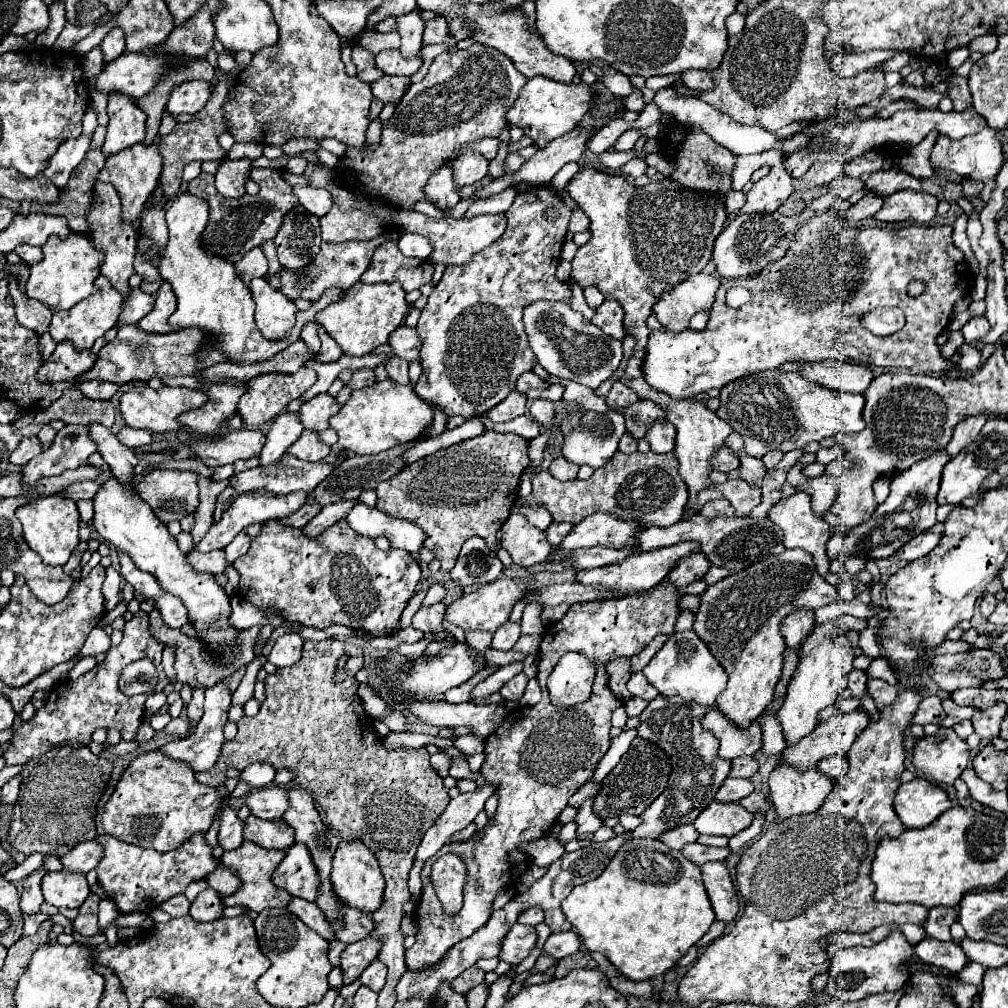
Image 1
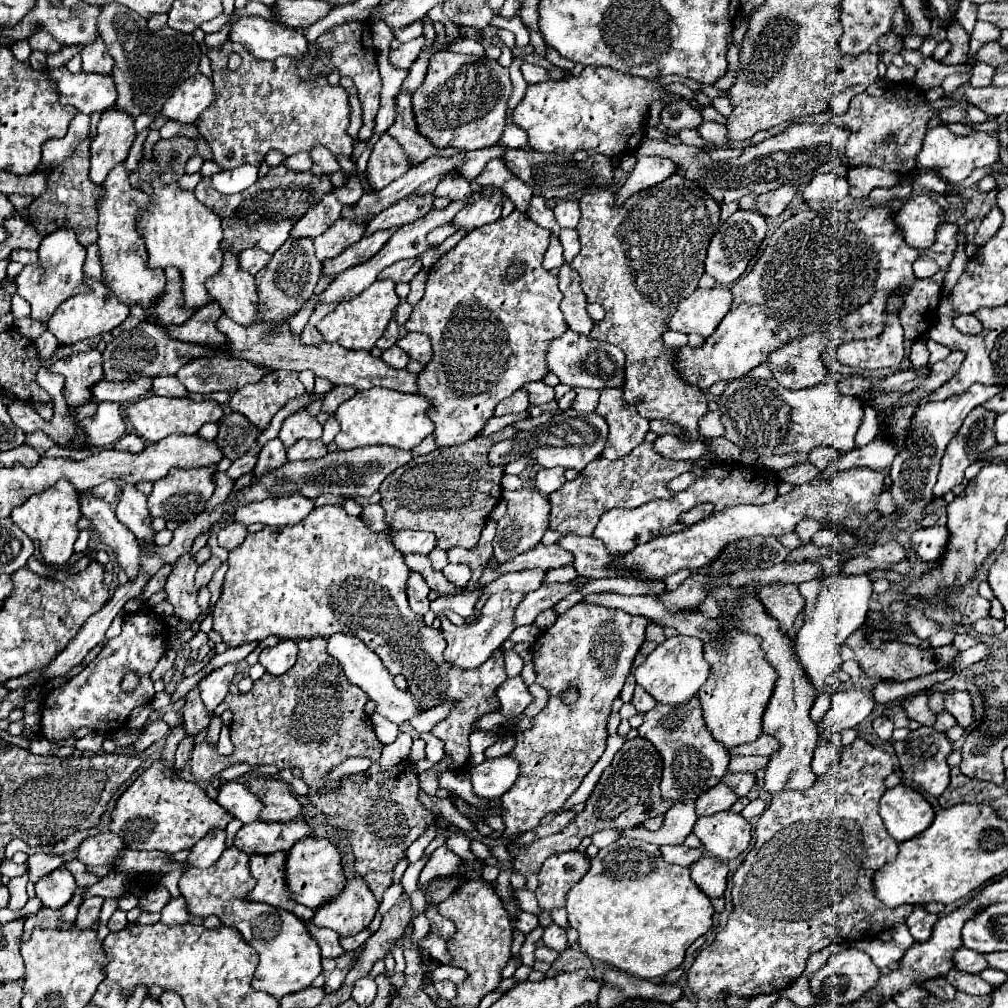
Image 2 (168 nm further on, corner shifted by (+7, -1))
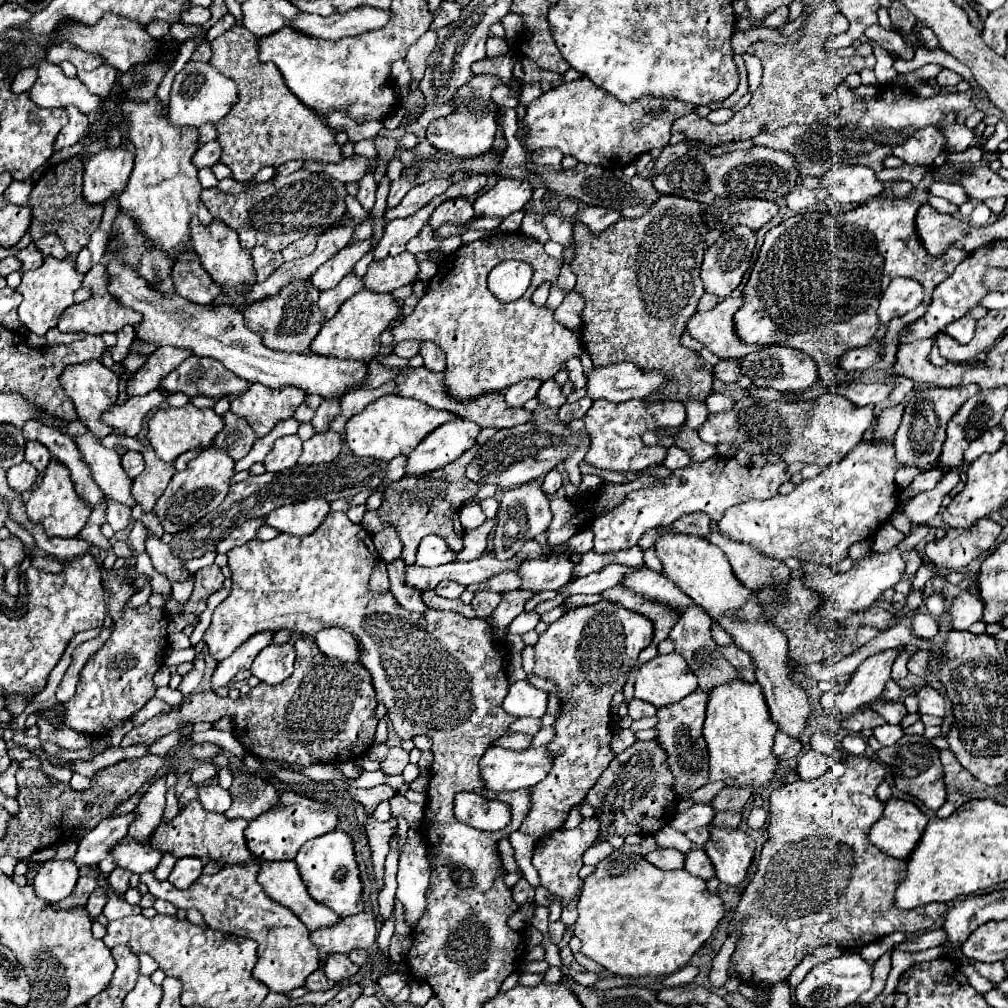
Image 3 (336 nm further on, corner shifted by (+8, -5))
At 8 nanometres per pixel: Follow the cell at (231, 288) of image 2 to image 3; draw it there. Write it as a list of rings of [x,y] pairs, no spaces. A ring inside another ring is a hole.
[[[190,220],[190,238],[192,238],[192,246],[198,252],[204,270],[214,278],[214,282],[218,282],[222,286],[222,292],[226,292],[230,286],[242,284],[242,282],[256,282],[256,272],[252,266],[252,256],[250,250],[244,250],[240,246],[240,238],[238,232],[228,228],[222,220],[212,220],[212,224],[202,226],[200,220]]]

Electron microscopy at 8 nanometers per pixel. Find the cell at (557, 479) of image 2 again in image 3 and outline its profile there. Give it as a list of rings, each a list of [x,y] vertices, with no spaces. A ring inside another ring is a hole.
[[[556,470],[548,472],[548,474],[546,474],[546,478],[544,478],[544,484],[542,484],[544,494],[552,498],[554,494],[558,494],[558,492],[560,492],[560,488],[562,488],[562,476],[560,476],[560,472],[556,472]]]

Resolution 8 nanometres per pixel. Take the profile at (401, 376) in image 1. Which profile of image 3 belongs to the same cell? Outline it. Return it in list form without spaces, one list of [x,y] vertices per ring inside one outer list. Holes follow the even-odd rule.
[[[408,340],[408,342],[400,342],[400,344],[396,344],[396,348],[394,348],[394,354],[398,354],[398,356],[402,356],[402,358],[412,358],[412,356],[416,356],[418,352],[420,352],[420,344],[422,342],[418,342],[418,340]]]

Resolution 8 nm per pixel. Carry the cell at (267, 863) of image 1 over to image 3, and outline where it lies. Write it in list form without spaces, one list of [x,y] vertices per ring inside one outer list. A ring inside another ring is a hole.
[[[264,862],[258,882],[276,902],[292,908],[292,912],[308,926],[310,932],[338,924],[342,918],[328,906],[318,904],[308,896],[294,862]]]

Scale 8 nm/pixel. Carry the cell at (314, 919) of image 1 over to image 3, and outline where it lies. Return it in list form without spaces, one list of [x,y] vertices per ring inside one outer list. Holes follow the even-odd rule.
[[[330,954],[328,960],[322,964],[322,968],[326,970],[326,976],[334,982],[350,980],[360,970],[360,966],[352,964],[348,960],[348,956],[344,956],[344,954]]]

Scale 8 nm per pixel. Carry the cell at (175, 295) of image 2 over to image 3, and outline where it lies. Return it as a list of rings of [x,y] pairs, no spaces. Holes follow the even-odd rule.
[[[194,250],[188,252],[186,258],[176,260],[172,280],[176,284],[176,292],[194,304],[210,304],[220,294],[220,286],[208,276],[208,272],[204,272]]]

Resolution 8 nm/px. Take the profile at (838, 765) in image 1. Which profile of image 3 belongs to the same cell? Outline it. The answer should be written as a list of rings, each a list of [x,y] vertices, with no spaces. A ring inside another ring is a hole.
[[[808,750],[800,760],[798,760],[798,776],[802,780],[814,780],[820,778],[828,768],[828,758],[824,754],[818,754],[814,750]]]

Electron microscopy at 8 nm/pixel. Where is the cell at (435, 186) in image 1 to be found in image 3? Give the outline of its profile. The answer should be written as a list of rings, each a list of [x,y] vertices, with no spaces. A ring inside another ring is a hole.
[[[370,240],[350,244],[348,248],[344,248],[344,252],[338,252],[336,256],[332,256],[332,260],[328,260],[328,264],[322,264],[310,276],[310,284],[314,288],[318,288],[320,292],[334,288],[368,250],[370,250]]]

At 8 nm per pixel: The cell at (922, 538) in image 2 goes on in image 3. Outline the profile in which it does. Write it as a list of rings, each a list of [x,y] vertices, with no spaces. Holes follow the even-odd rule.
[[[976,520],[976,528],[950,528],[944,538],[926,544],[926,556],[936,568],[960,570],[986,550],[996,548],[1002,526],[994,520]]]

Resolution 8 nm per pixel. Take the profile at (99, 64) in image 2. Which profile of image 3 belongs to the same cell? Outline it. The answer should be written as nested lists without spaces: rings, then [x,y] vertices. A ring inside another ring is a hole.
[[[104,64],[92,72],[86,72],[86,70],[78,72],[78,78],[88,86],[88,90],[100,98],[106,98],[110,94],[110,90],[116,82],[116,76],[118,76],[118,70],[108,64]]]

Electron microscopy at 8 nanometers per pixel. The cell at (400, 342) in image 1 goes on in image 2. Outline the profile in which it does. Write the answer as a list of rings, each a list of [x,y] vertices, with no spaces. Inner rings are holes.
[[[407,332],[403,338],[397,338],[395,346],[405,350],[411,360],[417,360],[421,364],[427,364],[431,360],[431,342],[429,342],[429,336],[425,334]]]

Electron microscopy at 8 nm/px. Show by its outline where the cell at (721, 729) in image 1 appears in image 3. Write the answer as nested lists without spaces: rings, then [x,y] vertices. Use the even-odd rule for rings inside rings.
[[[778,732],[776,734],[776,744],[774,744],[774,756],[780,760],[780,762],[786,762],[786,760],[792,760],[796,756],[800,756],[802,752],[802,742],[788,736],[786,732]]]

